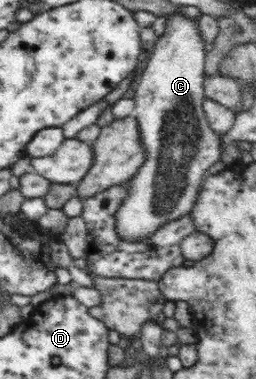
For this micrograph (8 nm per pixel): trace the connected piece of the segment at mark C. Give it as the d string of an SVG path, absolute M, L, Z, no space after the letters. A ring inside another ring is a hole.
M174 16L168 22L164 36L156 41L156 46L149 54L146 70L140 72L140 80L136 80L137 125L141 134L141 143L144 144L146 158L137 174L128 180L128 198L122 202L116 214L116 231L118 236L126 236L126 240L138 240L138 236L150 236L158 224L166 224L166 220L178 220L184 216L197 203L198 193L201 188L206 170L218 160L220 162L220 134L214 132L208 124L208 119L203 111L205 92L203 89L204 65L206 51L204 41L198 34L196 24L190 18Z

